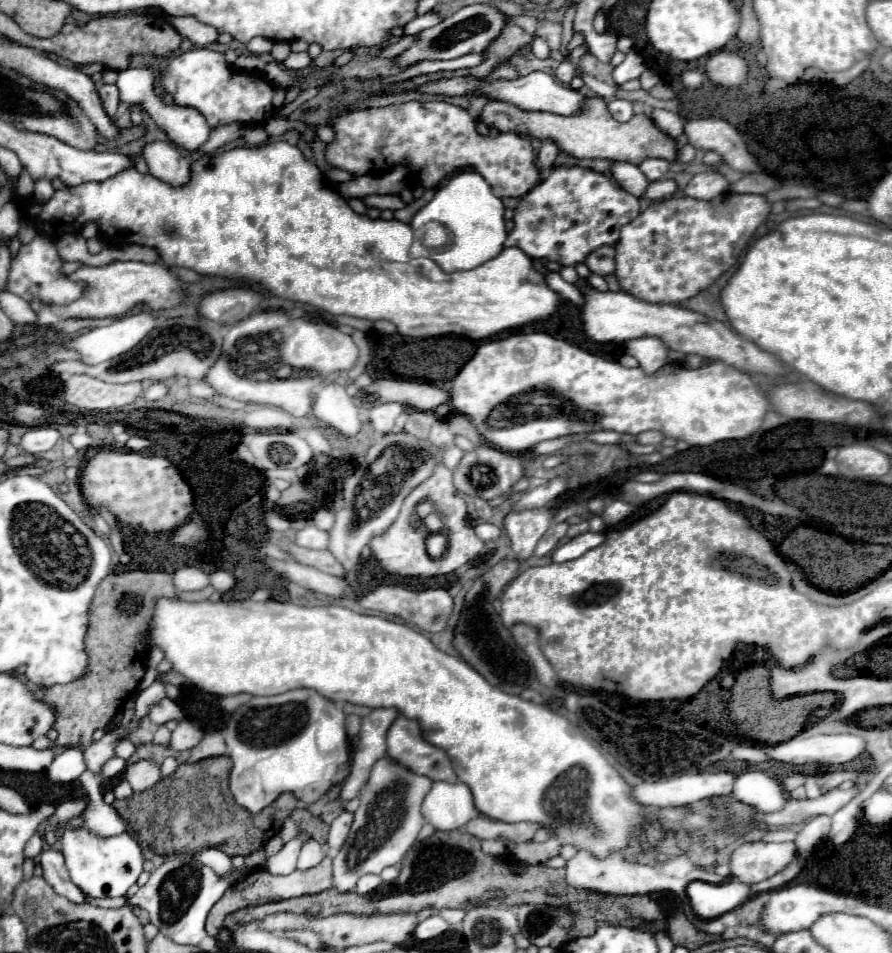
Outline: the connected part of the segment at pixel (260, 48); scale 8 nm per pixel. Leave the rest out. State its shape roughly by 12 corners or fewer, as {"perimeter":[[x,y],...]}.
{"perimeter":[[252,38],[246,44],[250,54],[266,54],[272,42],[266,38]]}

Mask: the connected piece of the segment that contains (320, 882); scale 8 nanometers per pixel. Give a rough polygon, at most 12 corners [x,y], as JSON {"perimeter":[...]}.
{"perimeter":[[332,858],[274,876],[254,870],[220,898],[206,932],[240,908],[316,894],[332,886]]}

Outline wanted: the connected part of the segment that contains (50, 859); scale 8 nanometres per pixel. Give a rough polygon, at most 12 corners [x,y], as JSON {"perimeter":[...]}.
{"perimeter":[[58,850],[40,856],[42,878],[56,894],[82,904]]}

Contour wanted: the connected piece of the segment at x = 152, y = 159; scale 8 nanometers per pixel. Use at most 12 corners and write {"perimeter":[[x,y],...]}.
{"perimeter":[[148,142],[142,158],[152,176],[188,182],[190,160],[172,142]]}

